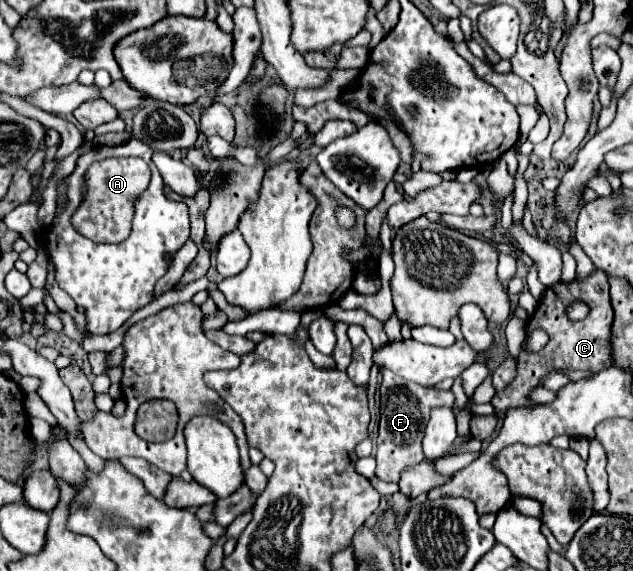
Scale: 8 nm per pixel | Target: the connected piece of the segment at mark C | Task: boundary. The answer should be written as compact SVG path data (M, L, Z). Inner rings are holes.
M596 270L586 280L574 280L574 282L568 282L568 284L558 282L558 284L550 286L546 290L540 306L536 308L534 316L528 322L528 330L532 330L532 328L546 330L550 334L550 342L536 354L530 354L526 350L520 352L518 376L502 392L496 392L496 396L492 398L492 406L496 410L504 410L504 412L508 408L514 408L514 406L532 406L534 402L528 402L530 390L536 388L554 370L568 368L568 370L600 372L600 370L612 366L614 364L612 346L610 346L612 320L614 320L614 312L612 312L612 304L610 304L608 278L604 276L604 272ZM574 300L582 300L590 308L588 316L584 320L576 322L576 324L566 316L566 308Z

